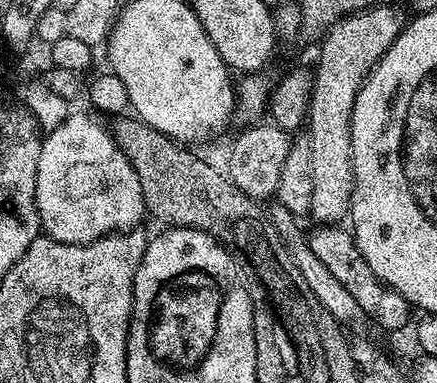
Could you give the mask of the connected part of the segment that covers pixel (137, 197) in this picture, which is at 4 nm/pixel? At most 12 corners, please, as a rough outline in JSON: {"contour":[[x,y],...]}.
{"contour":[[94,115],[42,139],[44,235],[91,244],[147,212],[137,172]]}

